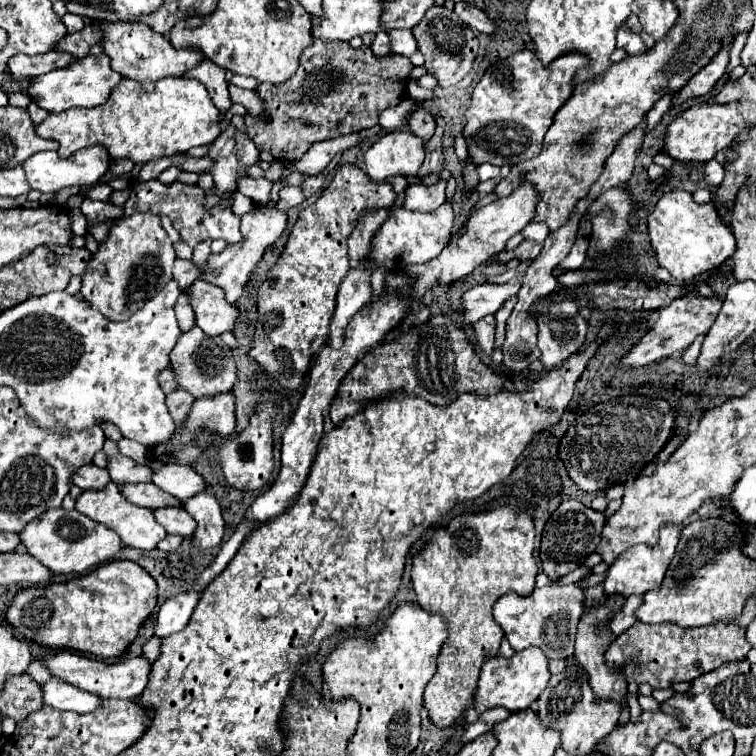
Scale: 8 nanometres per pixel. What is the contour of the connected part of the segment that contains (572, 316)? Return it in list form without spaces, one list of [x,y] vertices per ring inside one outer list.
[[[574,298],[552,302],[548,312],[538,316],[538,348],[546,370],[558,368],[570,354],[582,348],[586,326],[588,322],[580,316]]]

